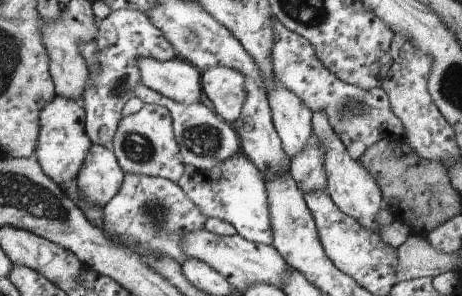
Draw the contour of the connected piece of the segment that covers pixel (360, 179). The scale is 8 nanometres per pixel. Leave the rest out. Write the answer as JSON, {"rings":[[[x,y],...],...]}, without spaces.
{"rings":[[[313,113],[313,135],[319,140],[318,143],[326,149],[324,151],[324,169],[327,176],[327,195],[332,199],[332,202],[346,215],[354,217],[364,228],[374,229],[374,217],[380,209],[384,208],[382,193],[376,179],[370,175],[370,171],[361,165],[359,160],[353,159],[348,153],[348,149],[344,147],[338,135],[332,130],[326,113]]]}

